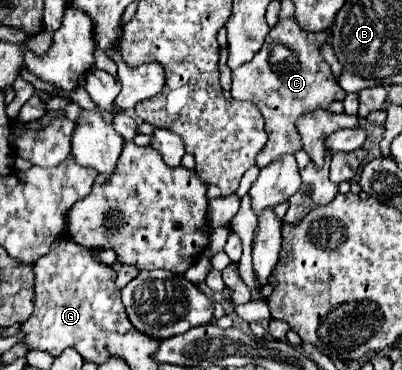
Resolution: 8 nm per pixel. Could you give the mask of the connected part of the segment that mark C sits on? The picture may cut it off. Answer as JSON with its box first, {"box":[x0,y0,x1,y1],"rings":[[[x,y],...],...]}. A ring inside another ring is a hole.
{"box":[232,20,346,168],"rings":[[[280,20],[266,36],[260,52],[248,64],[232,72],[232,98],[254,102],[264,116],[268,146],[256,156],[258,168],[302,149],[301,137],[296,130],[296,120],[300,116],[320,108],[326,110],[334,100],[344,100],[346,92],[340,88],[330,66],[318,52],[318,46],[326,42],[326,38],[326,32],[304,32],[296,20]]]}

